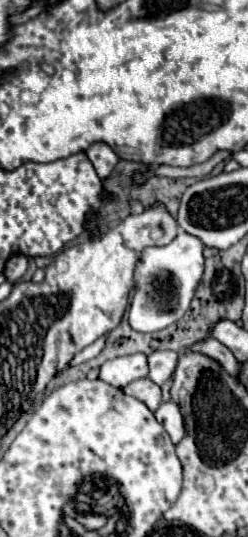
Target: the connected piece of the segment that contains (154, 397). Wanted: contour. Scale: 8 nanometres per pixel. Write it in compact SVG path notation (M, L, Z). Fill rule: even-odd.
M149 378L133 380L131 384L127 384L123 388L123 392L139 398L141 402L145 402L151 412L155 412L159 408L159 404L161 404L161 388L155 382L151 382Z

